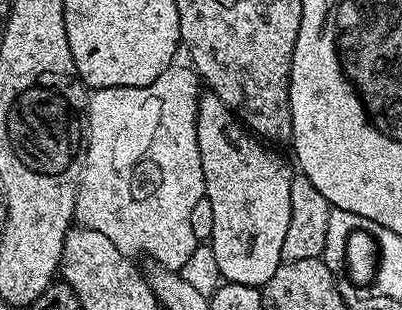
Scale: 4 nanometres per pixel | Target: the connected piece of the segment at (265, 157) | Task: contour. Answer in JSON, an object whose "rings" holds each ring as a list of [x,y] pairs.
{"rings":[[[210,90],[200,93],[196,133],[202,158],[204,195],[214,209],[214,230],[210,241],[212,260],[227,283],[260,288],[267,280],[274,278],[274,270],[278,270],[282,263],[282,238],[286,238],[286,229],[290,227],[293,169],[288,169],[287,162],[278,153],[271,152],[268,149],[271,147],[265,141],[249,132],[226,106],[226,102],[222,102],[222,98]]]}

